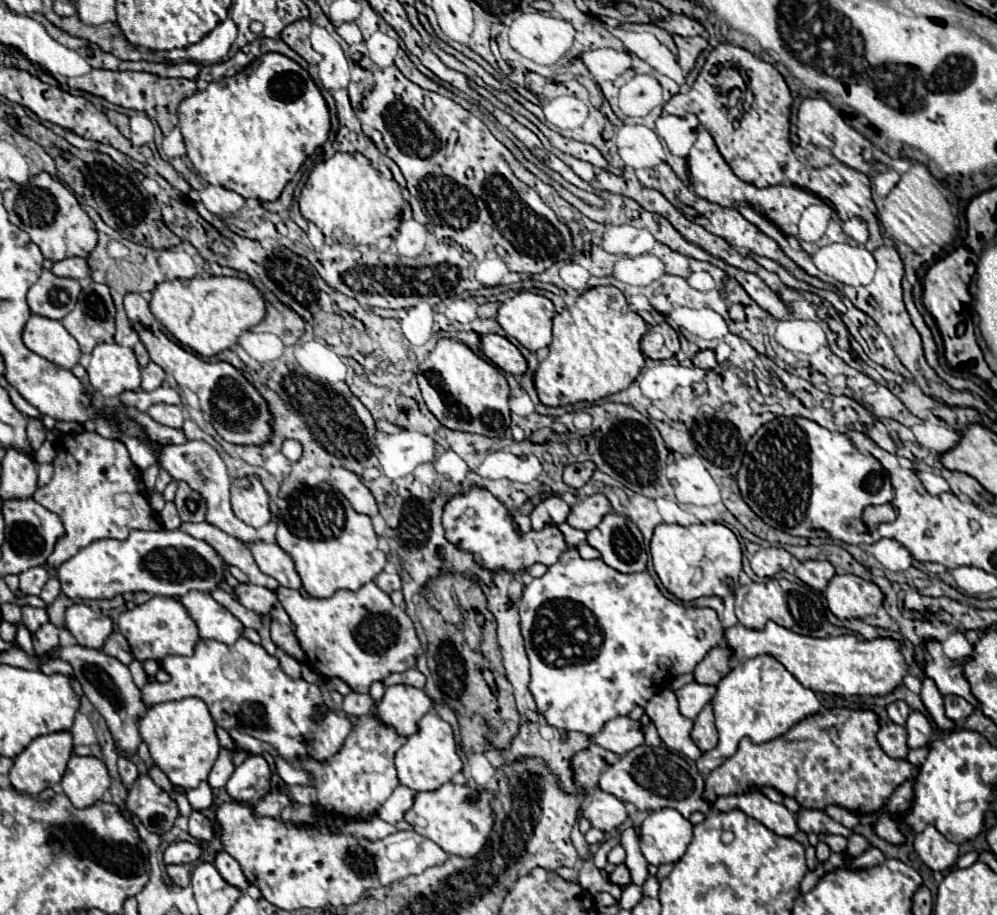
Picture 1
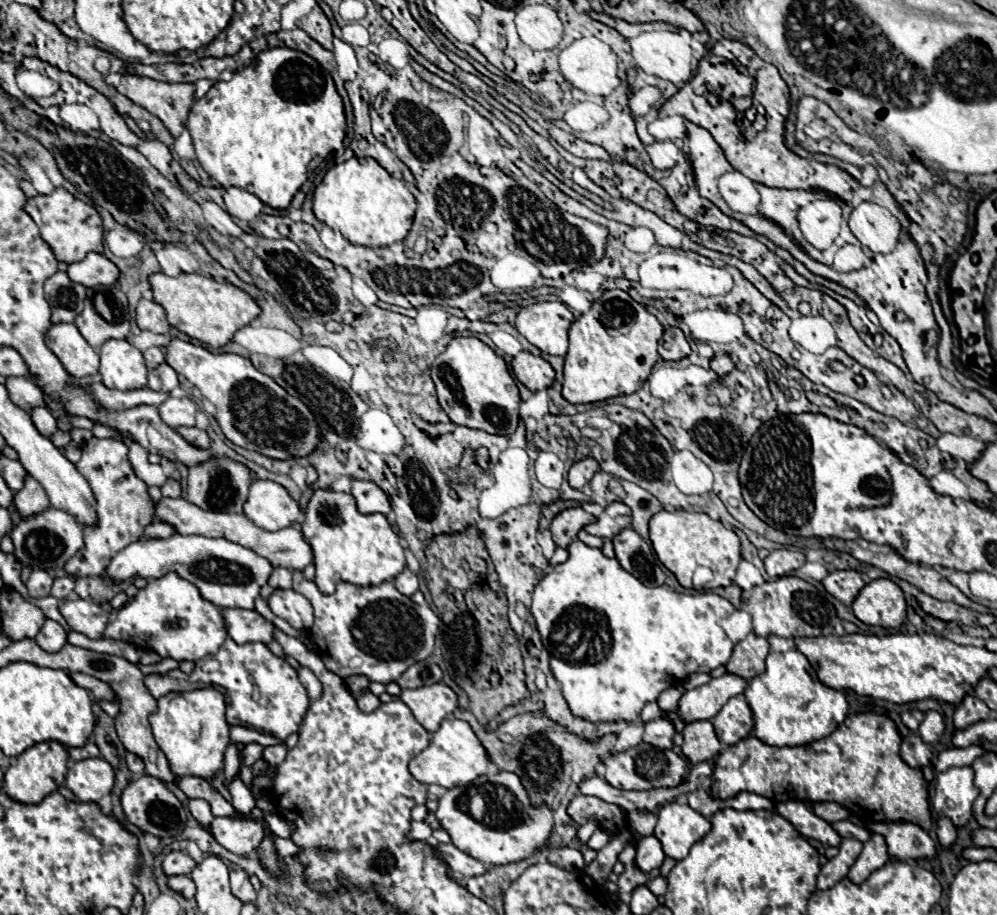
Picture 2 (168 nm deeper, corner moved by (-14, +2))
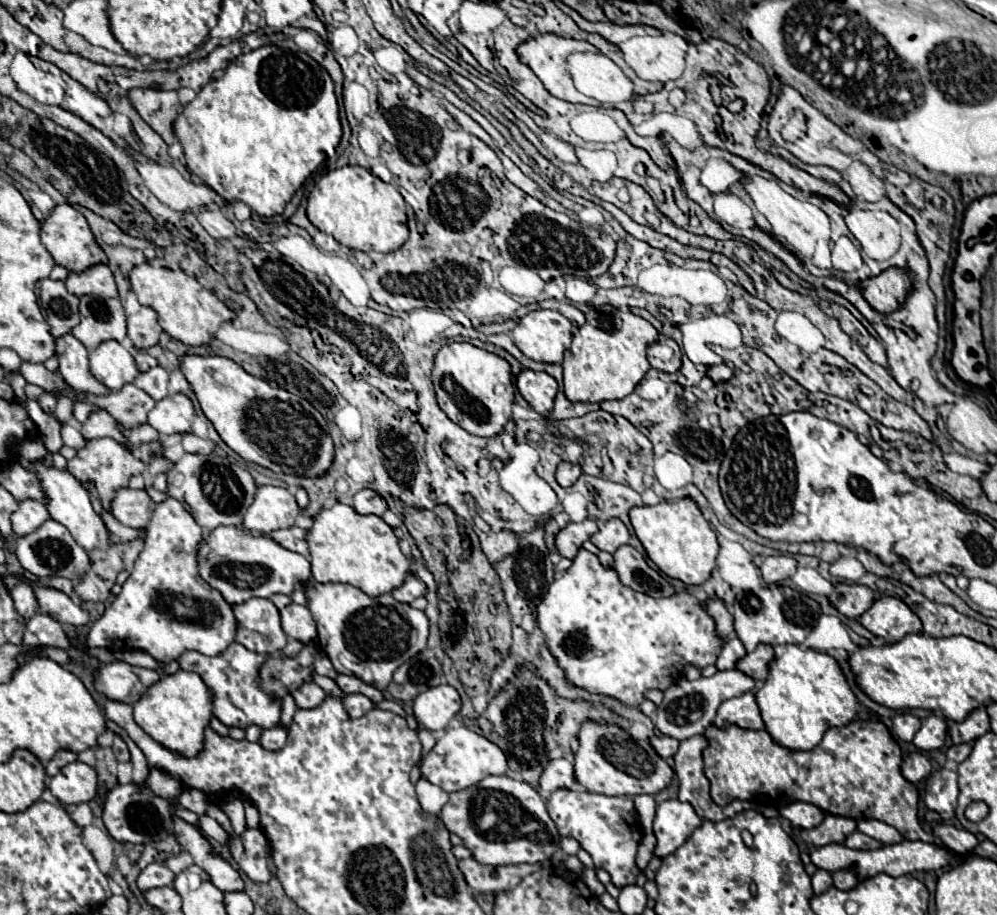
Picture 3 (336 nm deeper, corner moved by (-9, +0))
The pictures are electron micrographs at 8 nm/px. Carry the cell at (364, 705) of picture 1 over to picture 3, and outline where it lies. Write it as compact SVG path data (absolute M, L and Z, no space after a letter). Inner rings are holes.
M359 693L345 695L343 697L343 705L345 705L345 709L347 709L347 713L351 717L363 717L367 711L371 711L375 707L375 703L369 697L359 695Z

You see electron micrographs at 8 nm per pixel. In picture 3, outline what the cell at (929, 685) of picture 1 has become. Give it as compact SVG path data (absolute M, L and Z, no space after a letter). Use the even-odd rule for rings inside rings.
M975 739L973 741L967 741L967 743L961 743L961 745L953 745L949 747L947 751L947 759L953 759L957 763L961 763L963 759L967 759L967 755L971 753L971 747L975 745Z

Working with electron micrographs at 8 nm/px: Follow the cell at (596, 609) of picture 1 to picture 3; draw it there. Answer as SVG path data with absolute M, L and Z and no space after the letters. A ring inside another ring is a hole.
M579 549L573 565L549 585L543 599L535 605L537 625L545 633L547 647L563 667L567 681L581 687L593 695L607 695L621 701L627 707L637 707L645 701L645 691L659 689L665 691L681 675L685 665L695 665L703 669L715 665L723 639L715 631L715 619L707 615L703 601L687 591L675 591L671 597L653 599L649 595L631 591L623 585L611 567L603 567L597 555L587 549Z

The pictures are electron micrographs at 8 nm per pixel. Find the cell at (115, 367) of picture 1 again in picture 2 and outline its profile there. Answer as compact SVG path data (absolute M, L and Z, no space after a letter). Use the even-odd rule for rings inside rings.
M110 339L100 349L102 383L110 389L132 391L146 387L146 363L142 353L128 341Z

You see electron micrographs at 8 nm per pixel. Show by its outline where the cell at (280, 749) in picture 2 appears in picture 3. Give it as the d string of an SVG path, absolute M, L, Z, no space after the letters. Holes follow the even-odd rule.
M279 725L279 727L275 727L275 729L263 731L259 745L265 747L267 751L281 751L281 749L285 747L285 741L287 741L287 731Z

